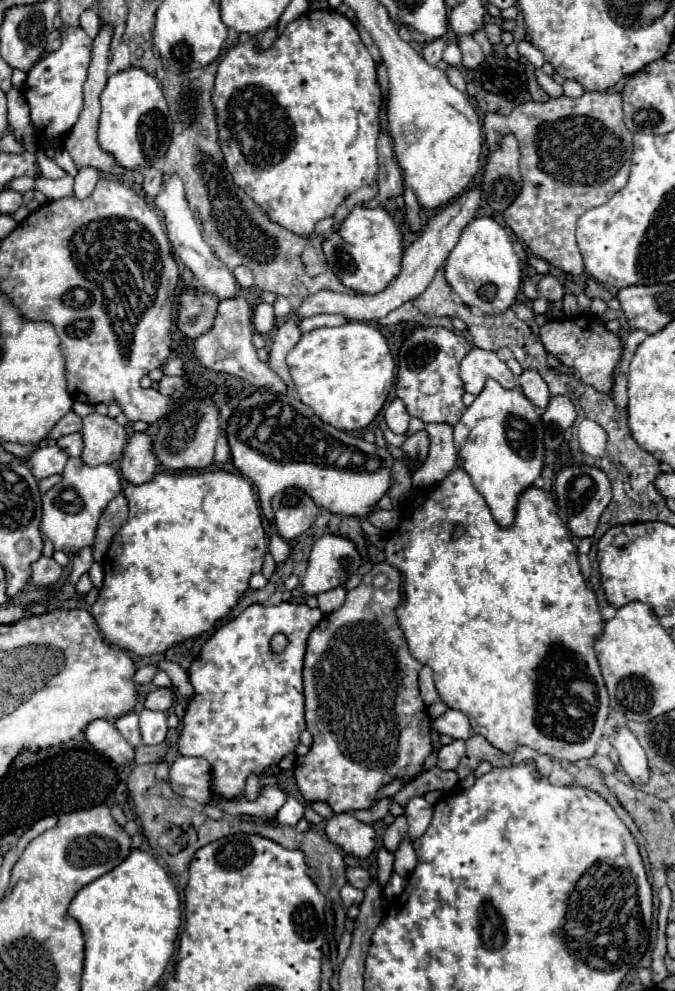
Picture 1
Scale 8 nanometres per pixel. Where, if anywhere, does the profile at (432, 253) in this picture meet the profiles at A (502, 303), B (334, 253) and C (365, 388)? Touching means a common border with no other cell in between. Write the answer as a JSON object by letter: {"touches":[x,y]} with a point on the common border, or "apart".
{"A":{"touches":[457,240]},"B":{"touches":[388,285]},"C":{"touches":[359,321]}}

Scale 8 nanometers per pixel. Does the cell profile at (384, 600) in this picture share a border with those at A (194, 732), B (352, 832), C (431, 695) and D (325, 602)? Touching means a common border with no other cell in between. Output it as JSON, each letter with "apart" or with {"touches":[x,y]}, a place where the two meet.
{"A":{"touches":[302,671]},"B":{"touches":[343,812]},"C":{"touches":[420,693]},"D":{"touches":[338,607]}}

